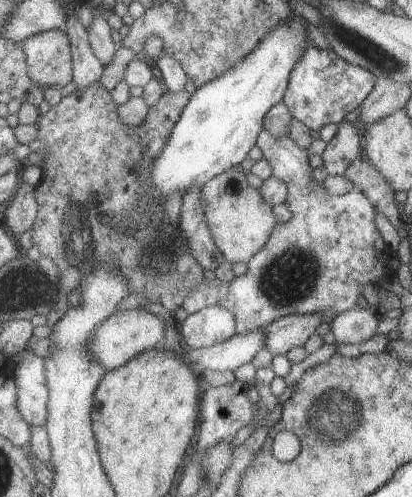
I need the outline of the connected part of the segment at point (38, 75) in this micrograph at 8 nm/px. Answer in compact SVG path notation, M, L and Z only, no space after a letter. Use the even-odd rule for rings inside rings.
M49 30L25 40L30 77L42 88L59 88L74 82L73 41L64 30Z

